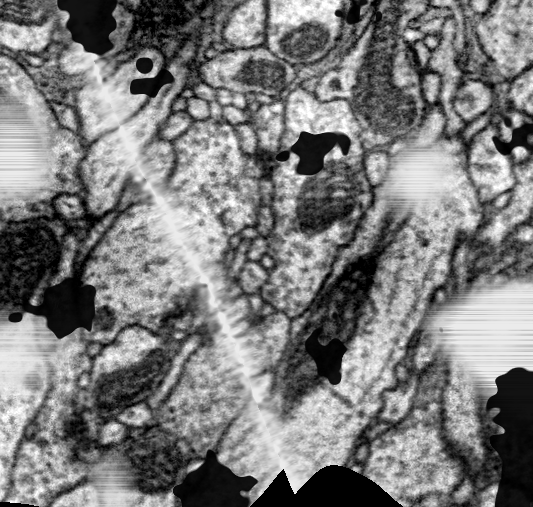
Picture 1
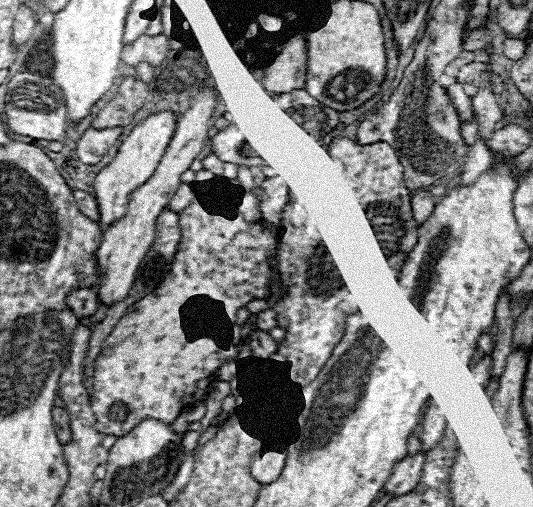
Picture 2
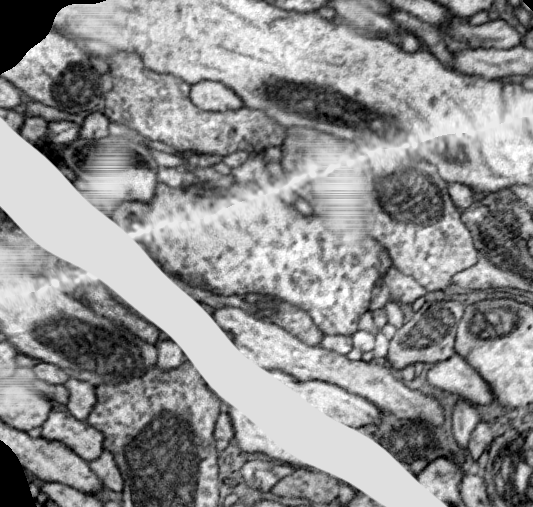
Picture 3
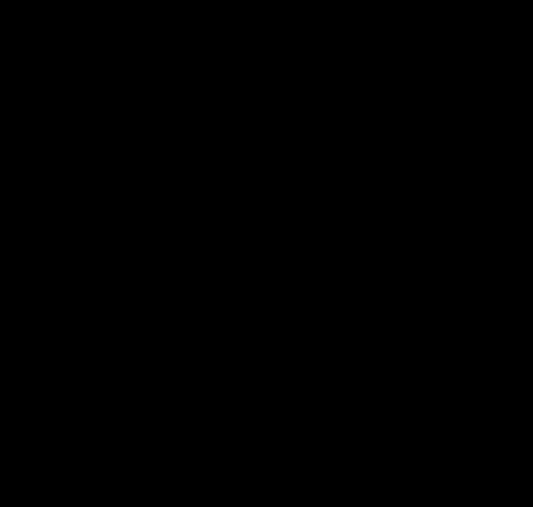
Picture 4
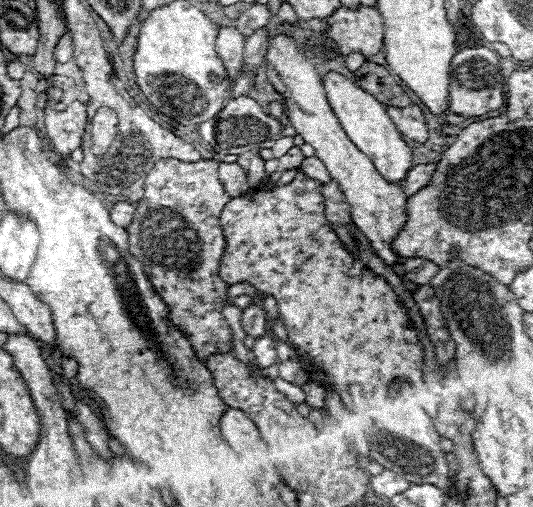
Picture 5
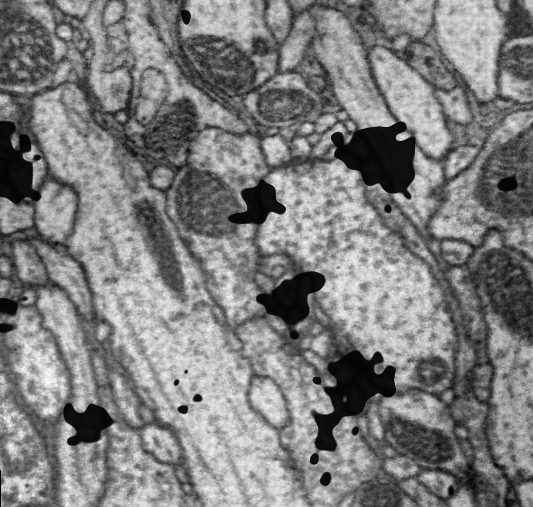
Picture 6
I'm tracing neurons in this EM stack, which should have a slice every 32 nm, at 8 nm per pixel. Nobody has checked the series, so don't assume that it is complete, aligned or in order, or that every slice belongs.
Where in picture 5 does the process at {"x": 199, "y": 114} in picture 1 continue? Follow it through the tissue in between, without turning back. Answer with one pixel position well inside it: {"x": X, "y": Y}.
{"x": 290, "y": 161}

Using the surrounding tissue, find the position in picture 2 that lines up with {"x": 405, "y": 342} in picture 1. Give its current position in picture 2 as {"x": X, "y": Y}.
{"x": 415, "y": 409}

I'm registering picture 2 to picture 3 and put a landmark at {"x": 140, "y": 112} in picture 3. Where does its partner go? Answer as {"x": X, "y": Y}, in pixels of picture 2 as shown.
{"x": 202, "y": 494}

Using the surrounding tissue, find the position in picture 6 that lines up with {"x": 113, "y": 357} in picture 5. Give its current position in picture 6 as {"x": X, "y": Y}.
{"x": 147, "y": 321}

